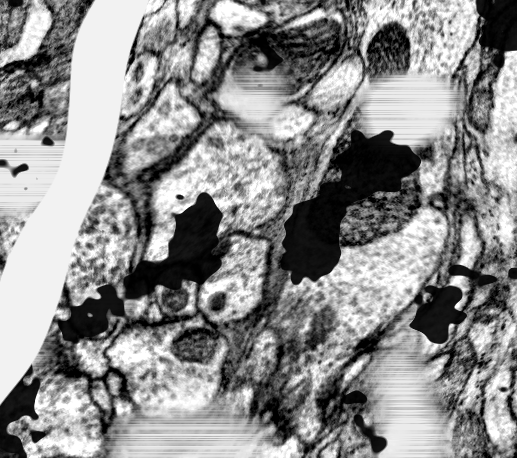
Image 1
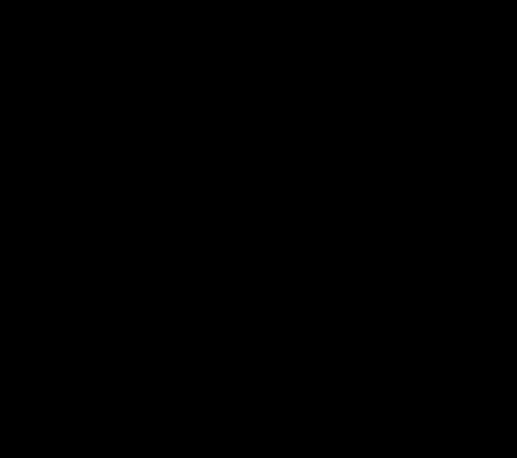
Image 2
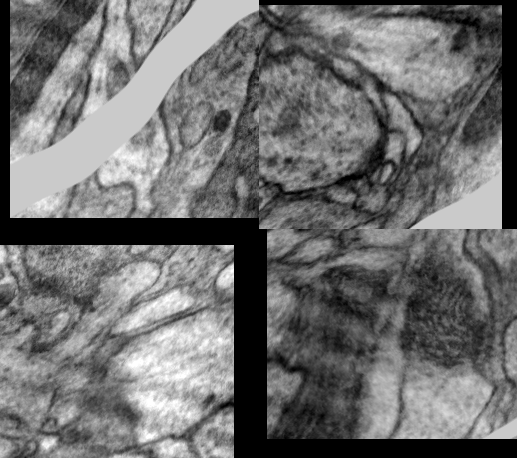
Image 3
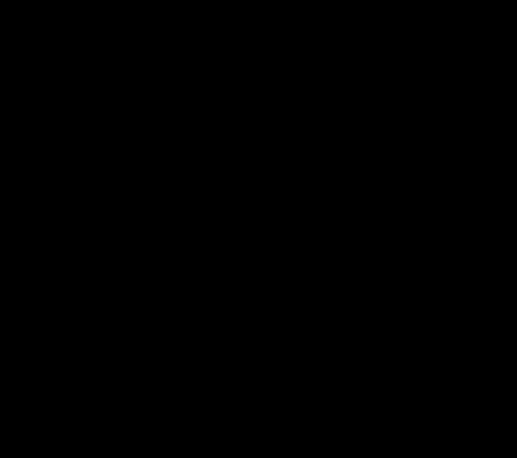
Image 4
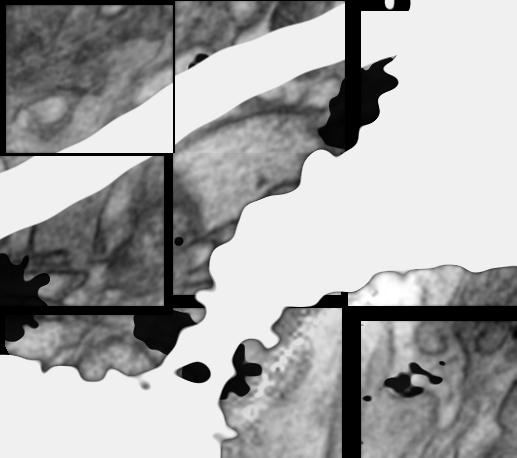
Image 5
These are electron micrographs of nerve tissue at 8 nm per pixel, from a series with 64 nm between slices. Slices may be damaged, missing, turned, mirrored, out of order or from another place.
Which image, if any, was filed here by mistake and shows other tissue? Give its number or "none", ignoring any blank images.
none

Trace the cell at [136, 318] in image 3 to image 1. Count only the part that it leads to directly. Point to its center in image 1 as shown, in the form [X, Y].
[173, 116]

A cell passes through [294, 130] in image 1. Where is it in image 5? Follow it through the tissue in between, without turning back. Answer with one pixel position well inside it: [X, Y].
[321, 96]

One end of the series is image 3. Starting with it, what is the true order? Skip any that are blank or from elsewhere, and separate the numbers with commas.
3, 5, 1

